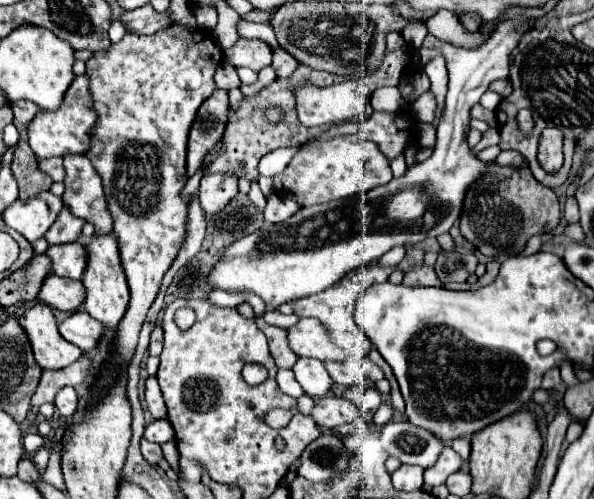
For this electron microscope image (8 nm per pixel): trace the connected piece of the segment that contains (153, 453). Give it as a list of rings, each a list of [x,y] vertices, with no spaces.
[[[141,440],[141,454],[143,458],[151,464],[151,466],[157,466],[157,462],[163,458],[163,452],[161,452],[161,446],[155,444],[155,442],[149,442],[149,440]]]

